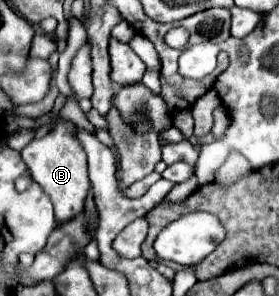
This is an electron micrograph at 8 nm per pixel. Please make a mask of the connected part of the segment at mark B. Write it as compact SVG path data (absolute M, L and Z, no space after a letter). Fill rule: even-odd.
M57 119L55 125L43 137L33 139L23 151L23 161L29 167L33 181L37 181L43 191L51 197L55 207L57 223L65 223L77 217L83 211L83 203L89 191L89 177L87 177L87 155L83 145L77 139L77 125L67 119Z

